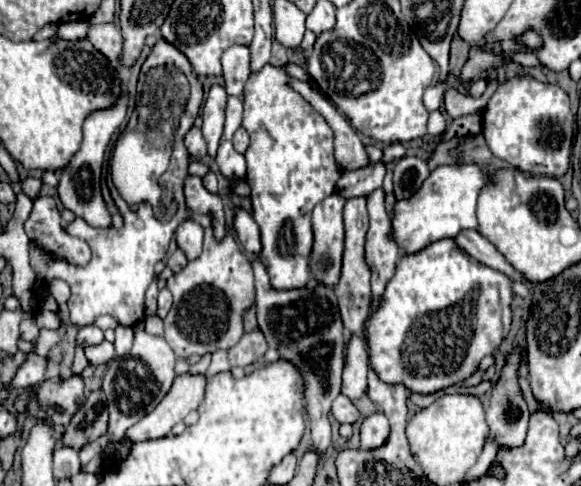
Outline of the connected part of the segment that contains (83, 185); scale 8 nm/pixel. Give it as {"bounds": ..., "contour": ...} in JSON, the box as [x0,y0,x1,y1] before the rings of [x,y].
{"bounds":[58,95,128,229],"contour":[[[122,95],[116,105],[112,105],[110,109],[94,111],[94,113],[84,121],[84,141],[82,141],[82,147],[80,147],[80,151],[72,157],[70,165],[60,173],[58,195],[60,195],[62,205],[64,205],[66,209],[70,209],[76,217],[84,219],[90,227],[98,227],[98,229],[108,229],[108,227],[112,227],[112,213],[108,211],[108,207],[106,207],[106,203],[104,203],[100,179],[102,179],[102,163],[104,163],[106,147],[108,147],[108,143],[110,143],[112,133],[120,127],[122,119],[126,117],[126,105],[128,105],[128,97]]]}

